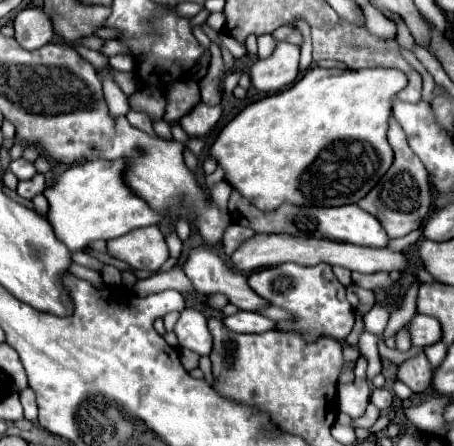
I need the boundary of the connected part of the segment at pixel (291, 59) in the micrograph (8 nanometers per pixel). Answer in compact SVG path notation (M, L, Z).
M278 43L276 51L268 59L258 59L250 69L252 85L258 91L280 91L288 87L298 75L300 47L290 43Z

